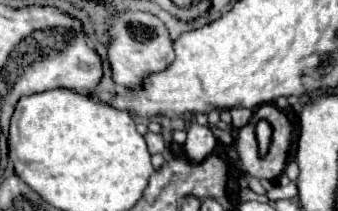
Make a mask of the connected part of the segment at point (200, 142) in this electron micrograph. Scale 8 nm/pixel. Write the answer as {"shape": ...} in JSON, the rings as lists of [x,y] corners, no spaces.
{"shape":[[[196,122],[188,128],[188,138],[184,142],[184,154],[192,164],[202,162],[208,158],[216,148],[216,138],[208,126],[200,126]]]}

